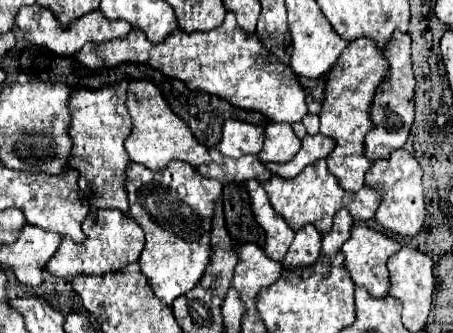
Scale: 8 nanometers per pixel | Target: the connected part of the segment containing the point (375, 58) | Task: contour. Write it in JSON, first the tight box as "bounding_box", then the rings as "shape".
{"bounding_box":[320,38,386,192],"shape":[[[358,38],[346,46],[334,68],[324,76],[324,106],[320,112],[320,132],[336,140],[336,148],[328,154],[328,170],[338,176],[338,182],[347,191],[358,192],[364,186],[370,160],[364,156],[364,136],[372,128],[368,106],[386,74],[386,60],[368,38]]]}

